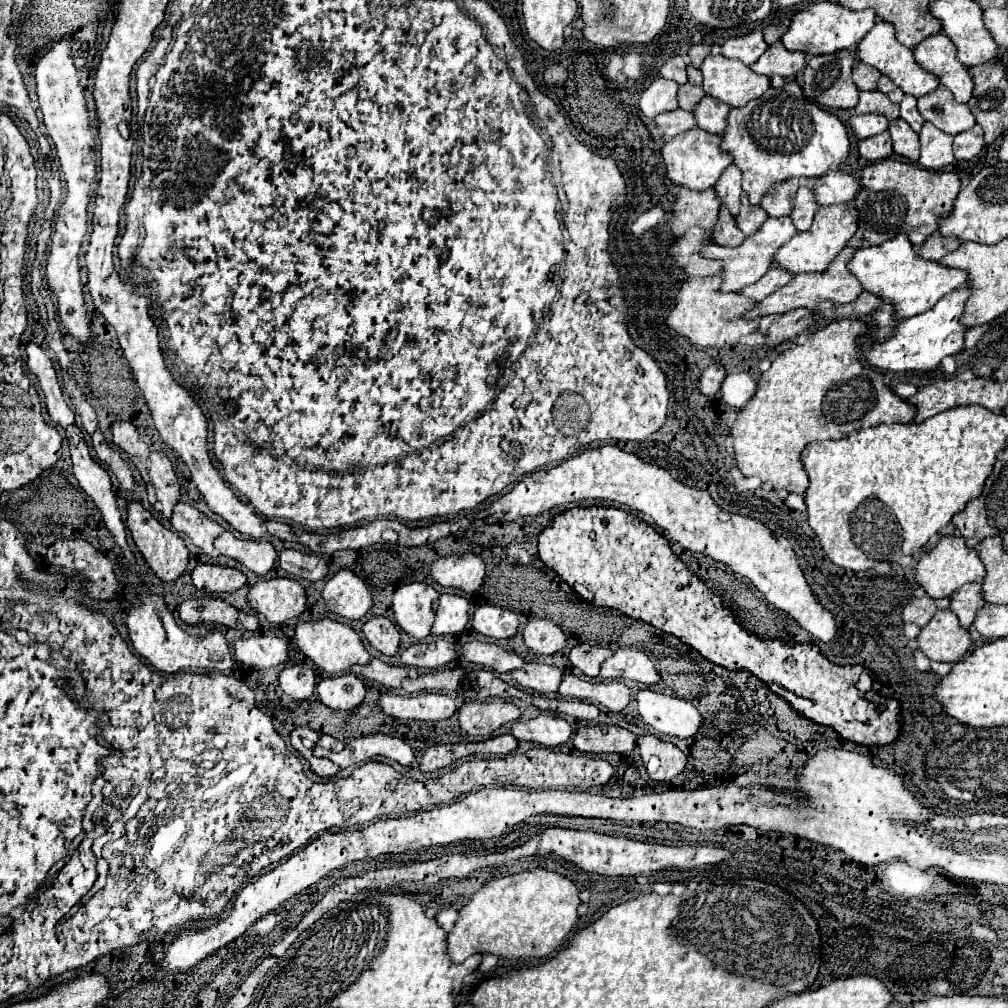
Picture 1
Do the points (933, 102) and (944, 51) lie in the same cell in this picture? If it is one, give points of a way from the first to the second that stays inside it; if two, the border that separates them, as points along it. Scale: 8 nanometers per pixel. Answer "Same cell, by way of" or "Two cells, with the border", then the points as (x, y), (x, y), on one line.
Two cells, with the border (941, 84), (944, 87), (947, 87), (954, 94), (955, 102), (967, 103)

